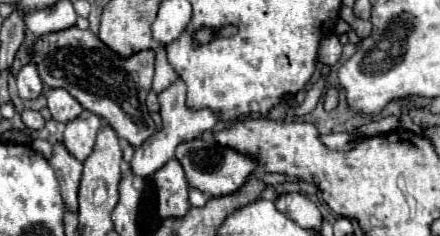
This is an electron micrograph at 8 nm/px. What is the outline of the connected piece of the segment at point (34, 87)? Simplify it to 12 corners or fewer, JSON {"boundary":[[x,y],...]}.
{"boundary":[[33,63],[17,73],[17,91],[23,99],[43,93],[43,81]]}

